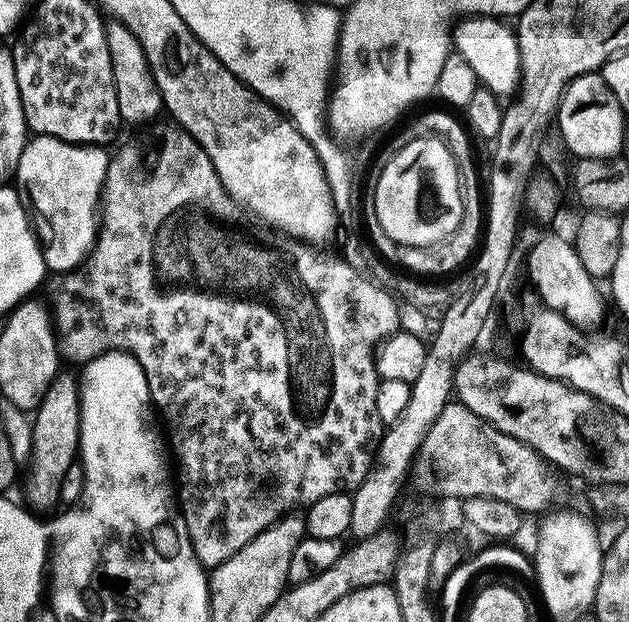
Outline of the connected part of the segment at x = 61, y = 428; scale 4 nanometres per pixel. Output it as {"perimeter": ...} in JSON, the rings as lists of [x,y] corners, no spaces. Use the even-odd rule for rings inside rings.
{"perimeter":[[[67,369],[60,370],[51,383],[50,389],[39,403],[33,415],[33,462],[30,464],[31,488],[27,491],[27,499],[32,508],[51,509],[54,499],[60,502],[59,486],[65,477],[65,469],[76,462],[79,455],[79,424],[81,422],[81,383]]]}

